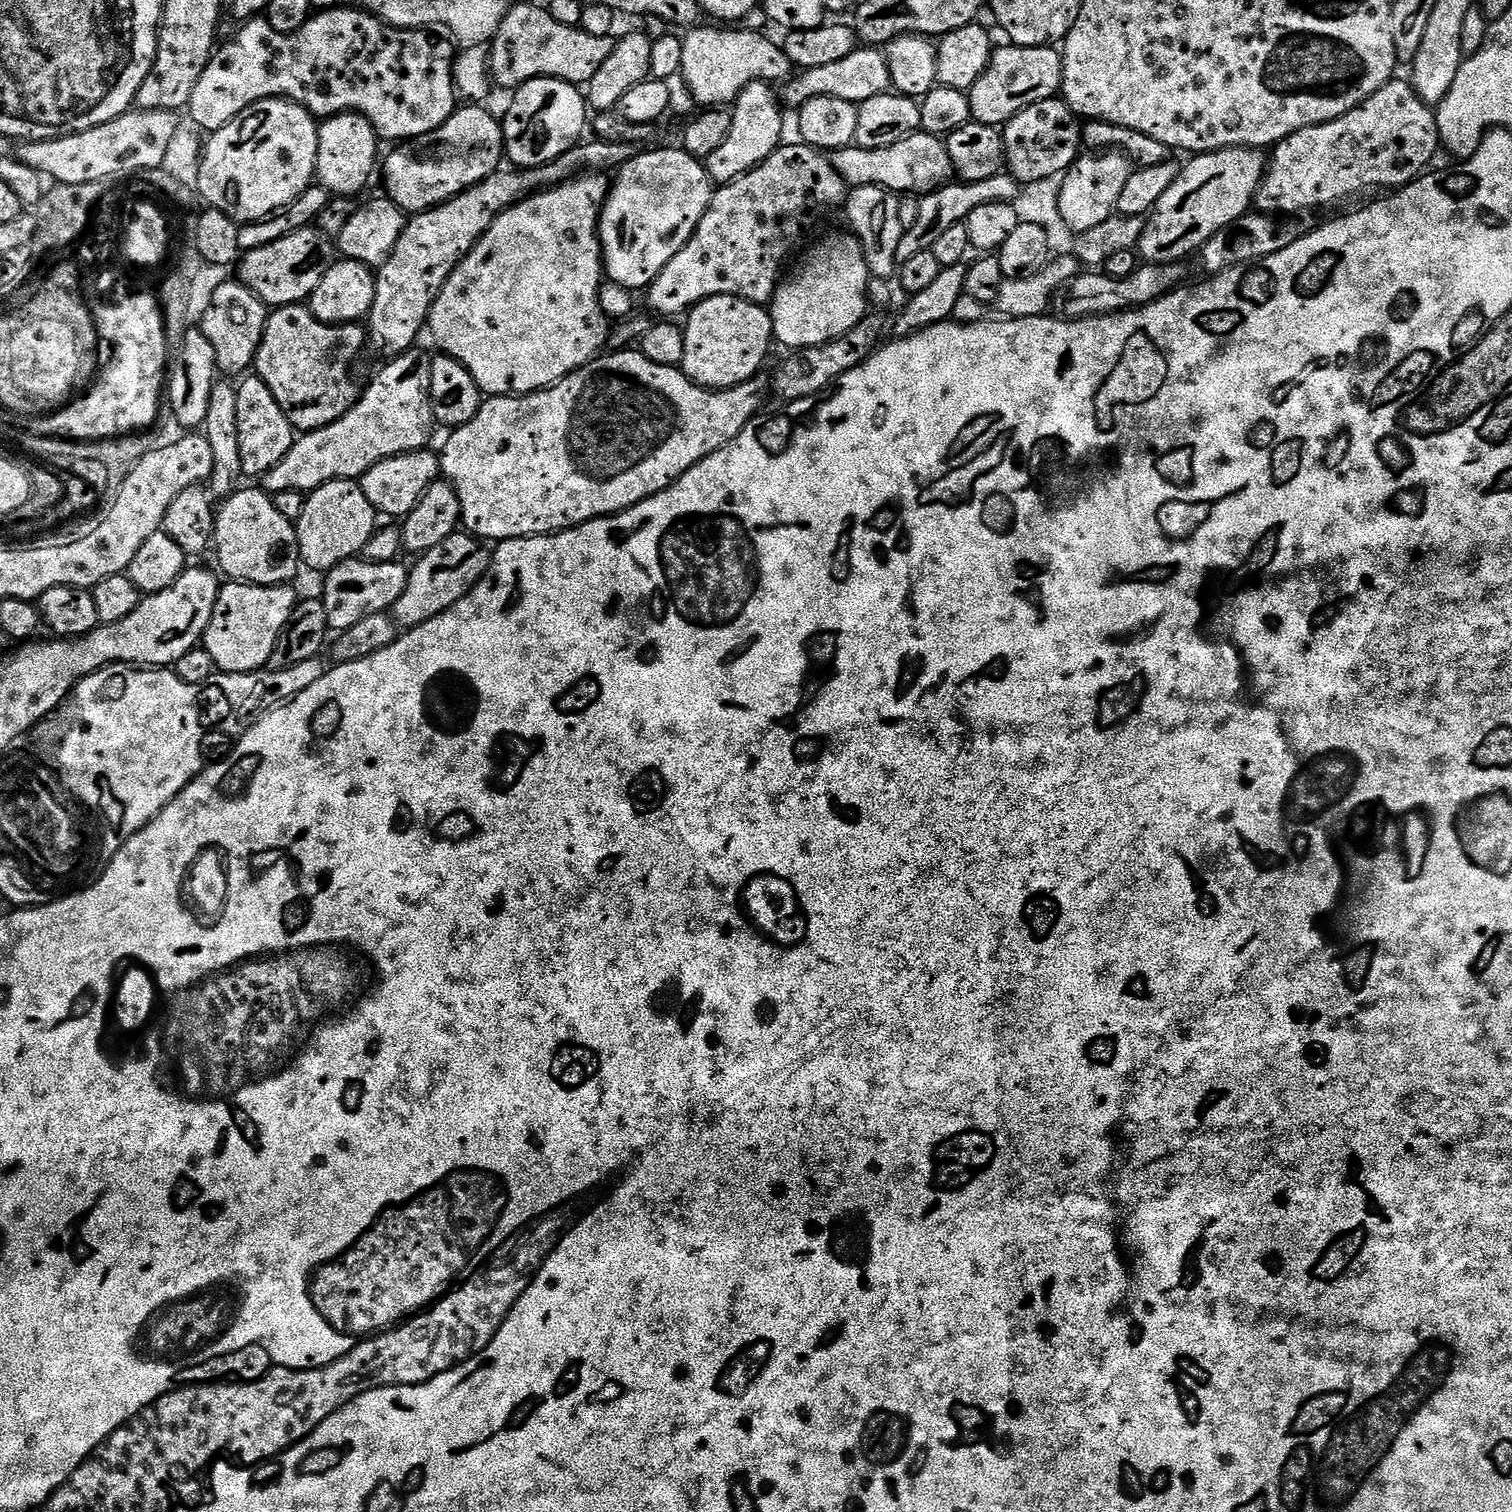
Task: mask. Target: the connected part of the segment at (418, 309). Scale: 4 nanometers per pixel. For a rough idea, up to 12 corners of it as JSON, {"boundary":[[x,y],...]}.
{"boundary":[[581,142],[541,168],[497,170],[415,213],[376,272],[366,336],[417,343],[442,286],[521,200],[640,143]]}

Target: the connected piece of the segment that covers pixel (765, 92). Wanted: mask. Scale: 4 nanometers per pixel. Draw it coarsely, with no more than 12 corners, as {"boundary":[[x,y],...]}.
{"boundary":[[768,82],[731,105],[730,134],[706,161],[713,185],[745,176],[785,139]]}

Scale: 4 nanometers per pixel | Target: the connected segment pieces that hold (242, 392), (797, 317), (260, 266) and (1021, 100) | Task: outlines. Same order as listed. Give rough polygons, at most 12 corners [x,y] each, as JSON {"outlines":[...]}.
{"outlines":[[[255,374],[236,384],[245,477],[292,449],[294,429]],[[855,235],[828,236],[781,279],[772,335],[788,350],[854,330],[870,273]],[[312,226],[244,252],[238,280],[269,309],[304,304],[337,259]],[[997,47],[967,91],[977,124],[1003,126],[1060,92],[1055,47]]]}

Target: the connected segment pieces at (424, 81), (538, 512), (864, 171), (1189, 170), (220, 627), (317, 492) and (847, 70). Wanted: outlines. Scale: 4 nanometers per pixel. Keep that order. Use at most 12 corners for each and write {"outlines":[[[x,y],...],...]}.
{"outlines":[[[356,6],[245,20],[191,123],[260,100],[357,112],[384,142],[456,113],[453,41]],[[639,350],[488,396],[439,449],[484,542],[666,490],[763,409]],[[923,130],[878,150],[831,153],[849,189],[927,194],[954,176]],[[1193,155],[1144,220],[1138,256],[1174,264],[1253,207],[1266,156]],[[228,582],[202,648],[259,672],[298,602],[292,586]],[[355,480],[307,493],[300,563],[326,574],[359,557],[378,513]],[[858,46],[831,66],[803,69],[783,88],[799,110],[810,98],[859,106],[892,88],[879,47]]]}

